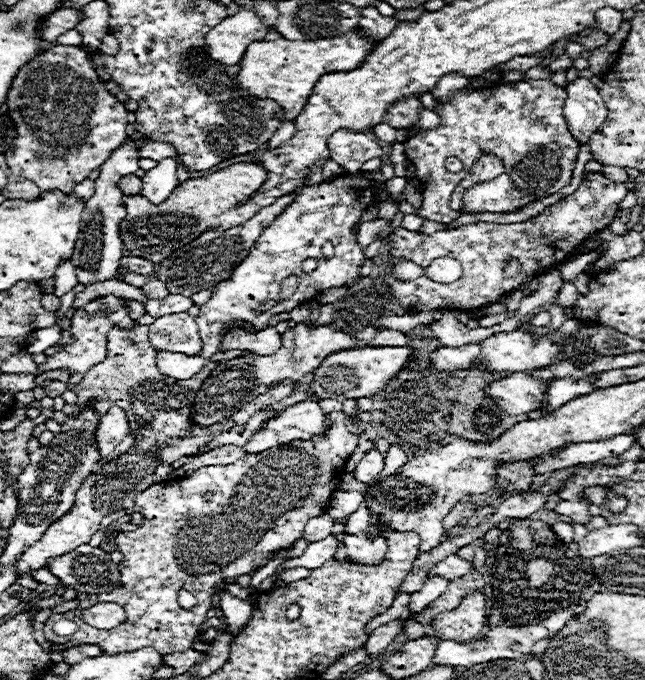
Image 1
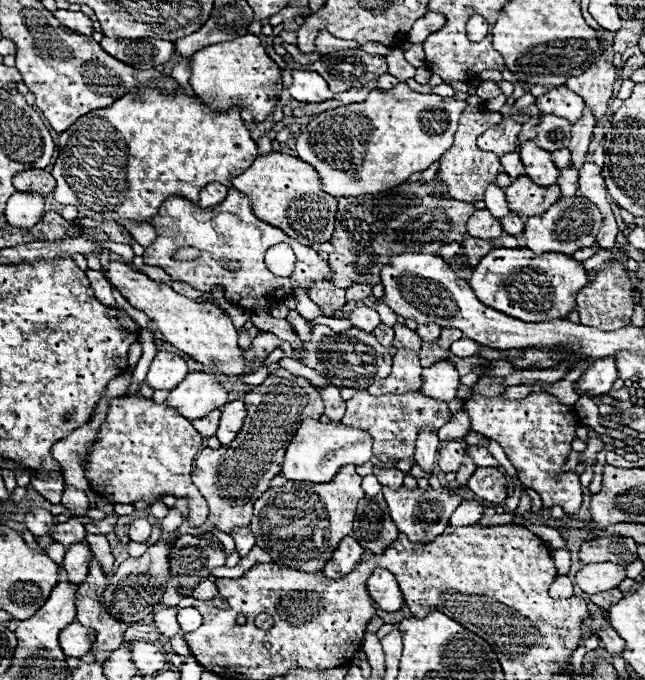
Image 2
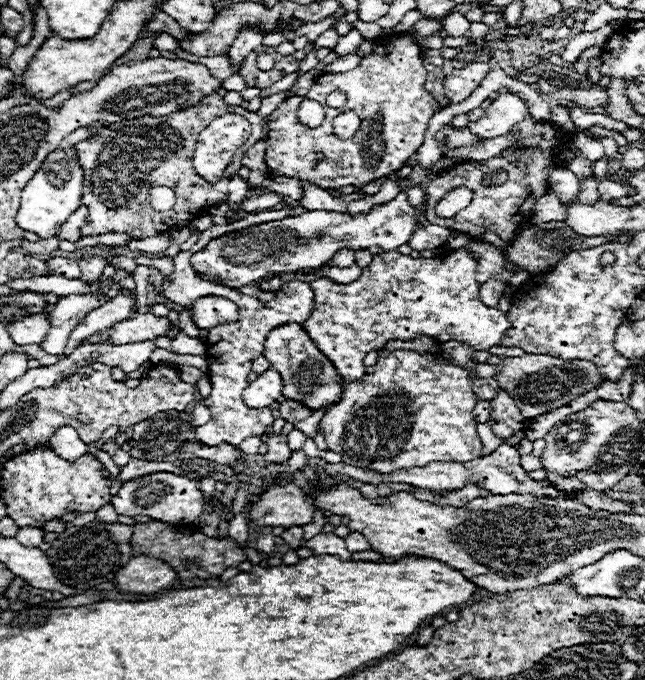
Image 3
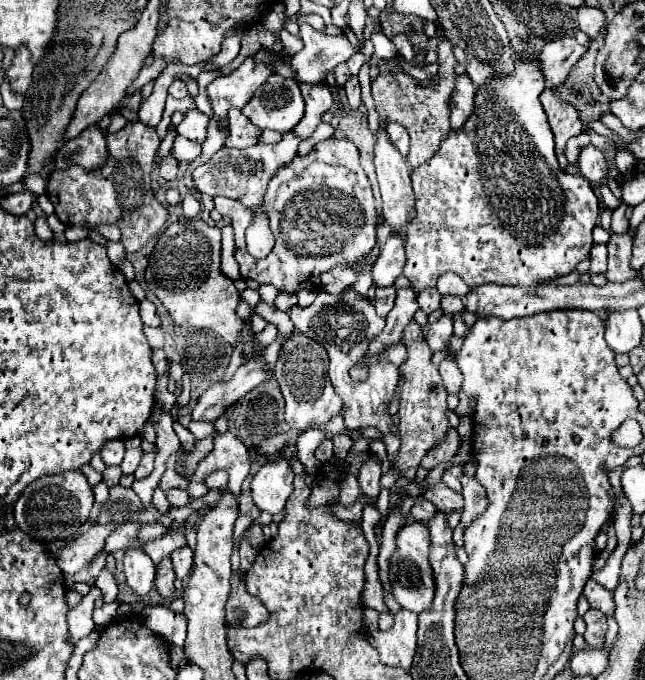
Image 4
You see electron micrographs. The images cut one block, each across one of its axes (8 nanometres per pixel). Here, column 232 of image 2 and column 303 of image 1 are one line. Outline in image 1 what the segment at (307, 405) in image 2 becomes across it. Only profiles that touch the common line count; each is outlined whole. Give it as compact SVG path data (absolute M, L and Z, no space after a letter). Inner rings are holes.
M330 412L330 426L324 434L314 436L312 440L292 440L290 444L282 444L270 448L266 452L254 456L242 456L234 464L228 466L206 466L196 470L188 478L166 480L150 486L142 496L134 502L134 512L142 516L140 526L130 532L118 532L116 544L122 552L120 568L120 586L112 592L100 594L78 594L76 610L88 610L100 602L118 602L126 610L126 622L112 630L98 630L82 620L76 610L68 610L64 614L52 614L44 624L44 634L54 644L66 644L70 640L78 640L80 644L96 644L104 654L120 654L134 652L144 646L156 648L160 654L184 652L192 648L194 636L202 622L206 622L206 612L210 610L210 588L220 580L236 578L242 574L250 574L260 568L264 560L268 560L274 552L294 544L310 518L320 516L328 508L328 500L334 490L340 488L342 472L346 468L346 460L356 450L360 436L352 434L348 428L346 412ZM186 588L198 600L192 610L184 610L178 606L176 596L178 590Z

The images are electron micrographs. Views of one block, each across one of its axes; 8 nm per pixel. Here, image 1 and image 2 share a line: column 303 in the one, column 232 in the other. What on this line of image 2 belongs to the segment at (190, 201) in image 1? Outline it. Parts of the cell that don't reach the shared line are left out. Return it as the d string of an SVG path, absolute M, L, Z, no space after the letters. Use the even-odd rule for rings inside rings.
M282 152L260 154L248 170L232 180L232 188L250 198L252 210L260 220L280 228L304 246L318 250L316 246L332 238L338 200L320 188L320 176L310 164Z

